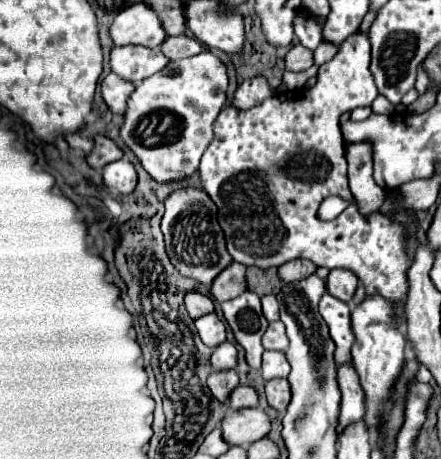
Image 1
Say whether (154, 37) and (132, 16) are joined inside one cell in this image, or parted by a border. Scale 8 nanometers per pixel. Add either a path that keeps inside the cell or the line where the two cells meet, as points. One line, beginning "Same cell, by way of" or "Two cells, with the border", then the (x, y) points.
Same cell, by way of (146, 21)

